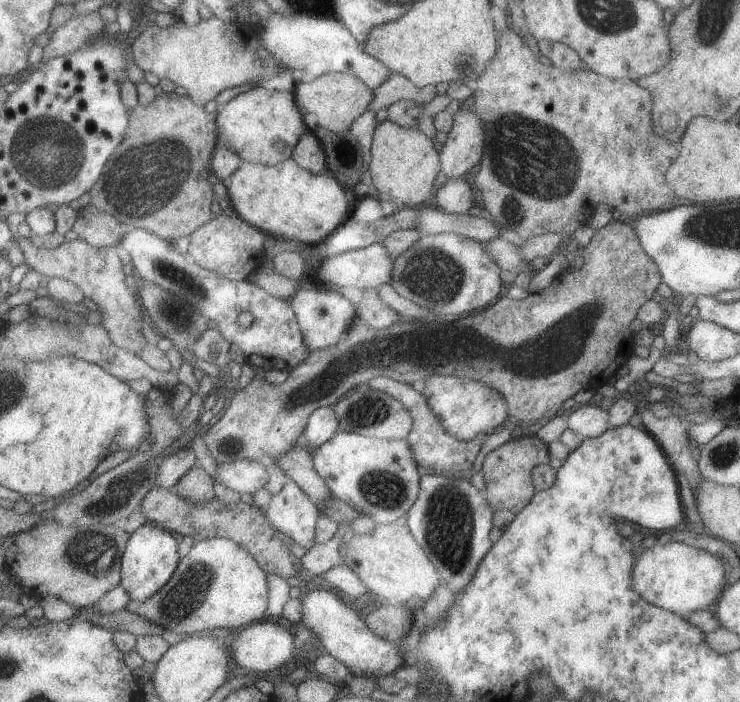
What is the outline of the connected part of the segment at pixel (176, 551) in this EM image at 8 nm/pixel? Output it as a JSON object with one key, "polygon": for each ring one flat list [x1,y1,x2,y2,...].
{"polygon":[[150,522,140,527,132,535,122,566,122,586,130,592,132,600,146,602,167,587,180,567,184,549,176,533]]}

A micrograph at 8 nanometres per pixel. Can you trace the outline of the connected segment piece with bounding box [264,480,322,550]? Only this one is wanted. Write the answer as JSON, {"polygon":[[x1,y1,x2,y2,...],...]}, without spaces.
{"polygon":[[293,480,264,508,272,524,296,544,309,550,317,546,318,520,322,516,320,507,308,496,302,486]]}

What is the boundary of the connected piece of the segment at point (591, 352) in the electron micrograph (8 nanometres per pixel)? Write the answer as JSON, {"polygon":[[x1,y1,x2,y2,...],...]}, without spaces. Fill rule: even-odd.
{"polygon":[[616,217,610,223,606,224,604,228,595,230,595,234,592,236,590,243,583,248,584,252,582,256,584,257,584,266,582,266,580,270,572,268,564,270,555,278,552,282,552,286,548,286,548,288,542,290,542,292,529,294,529,296,523,297,522,299,512,298,510,296,500,298,496,304,489,305,488,308,479,310,474,314,462,316,460,320,456,320,456,322,442,324,440,324,440,322,432,322,432,324,426,324,426,322,420,322,420,320,418,320,418,322,406,322,406,320,402,320,390,326,388,329,376,329,372,328,372,326,368,326,368,324,362,320,358,326,353,326,353,328,347,332,347,335,340,344,336,344,336,346,332,346,332,348,312,351,312,356,308,358,308,362,304,362,304,364,300,364,298,368,294,369,291,372,290,379,284,382,284,384,276,385,268,382,266,377,262,378,262,376,260,376,260,372,262,372,263,368,255,368,255,372,258,376,256,376,256,378,254,377,253,381,248,386,234,396,231,406,227,409,224,417,205,434,205,442,209,450,212,452,217,462,221,464,239,462,240,460,256,460,256,462,262,462,262,464,270,466,276,462,280,456,288,454,290,450,297,446,300,436,307,433,311,417,315,415,320,408,335,407,356,389,367,389,377,377,389,377,401,381,402,383,422,386,430,376,436,376,436,374,462,376,469,380,482,382,482,384,492,384,492,388,496,386,498,392,504,392,504,396,508,396,507,406,514,419,514,424,526,426,538,422,548,422,559,414,562,404,564,404,566,400,574,397,580,390,594,392,603,385,606,385,613,376,616,376,617,370,628,363,628,358,631,358,635,354,636,334,632,331,632,322,636,319,636,314,638,314,638,310,640,310,642,304,651,300,654,292,658,291,658,286,660,286,662,280,656,262,644,253,642,244,640,240,638,240,638,234,636,234,634,230,636,230,636,228,632,228,627,220,619,217]]}

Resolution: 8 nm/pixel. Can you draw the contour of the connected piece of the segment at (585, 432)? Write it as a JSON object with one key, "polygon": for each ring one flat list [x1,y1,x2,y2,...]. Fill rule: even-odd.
{"polygon":[[585,405,568,416,568,428,579,438,600,436,610,430,608,410,598,406]]}

